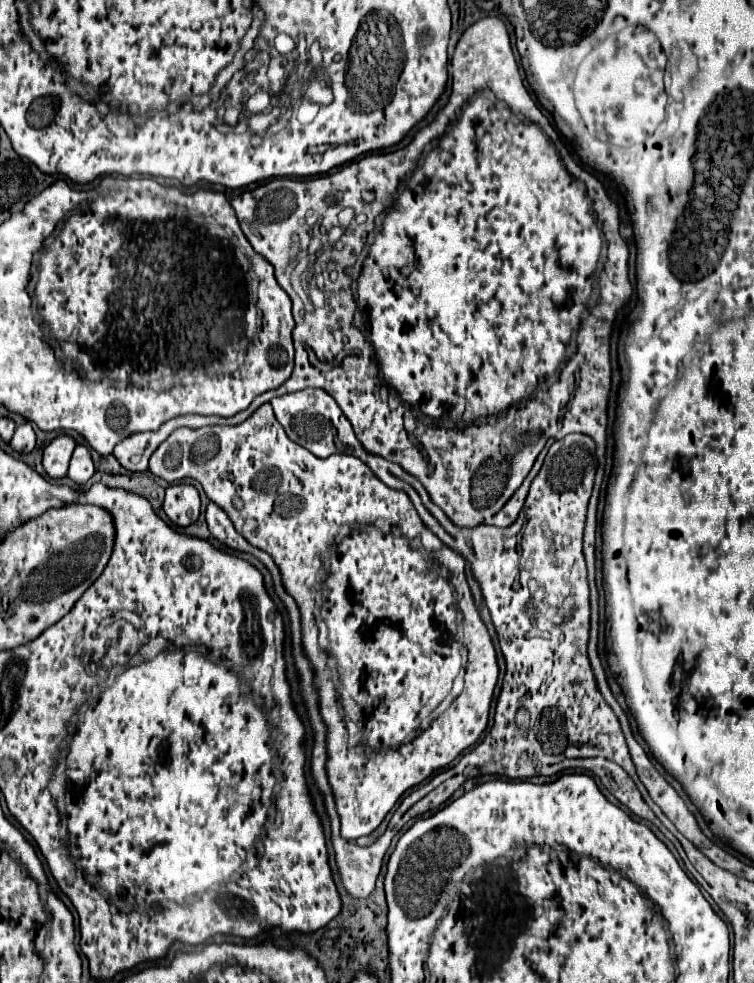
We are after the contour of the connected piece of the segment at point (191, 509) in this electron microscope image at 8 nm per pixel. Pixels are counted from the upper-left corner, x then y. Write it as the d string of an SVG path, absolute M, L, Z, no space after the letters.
M175 484L167 488L163 510L173 524L177 526L193 524L199 518L199 508L201 508L199 492L193 486Z

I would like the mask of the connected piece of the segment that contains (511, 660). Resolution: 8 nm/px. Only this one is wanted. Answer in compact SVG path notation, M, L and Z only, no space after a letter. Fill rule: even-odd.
M567 434L565 438L557 440L545 458L545 464L537 478L531 484L529 496L525 500L525 506L509 528L491 528L491 526L477 526L473 530L461 530L453 526L445 514L437 512L437 522L445 528L447 534L451 534L455 540L469 540L473 548L473 558L469 560L469 568L473 578L477 580L481 588L481 596L485 606L489 608L491 622L497 632L499 648L505 658L505 678L503 678L503 688L497 698L497 710L493 718L493 726L483 738L481 744L477 744L469 756L461 760L459 766L444 769L435 775L428 783L422 784L401 802L401 805L392 816L385 833L372 845L363 848L353 842L347 842L339 834L339 816L337 816L337 806L333 796L325 796L325 808L331 818L331 840L335 848L335 860L339 866L341 880L345 888L355 896L355 898L367 898L377 882L377 876L383 866L385 852L389 850L393 837L402 829L400 818L407 812L413 804L425 798L429 792L443 784L445 780L453 778L459 774L469 778L477 776L507 776L511 780L527 780L533 776L540 775L552 777L556 774L549 774L551 766L557 766L559 762L567 758L607 758L615 764L619 764L637 786L641 786L641 780L637 776L635 764L629 756L629 748L625 742L625 736L621 732L621 724L615 716L615 712L605 704L605 698L601 696L597 688L597 680L593 676L589 658L587 658L587 642L589 642L589 584L587 584L587 566L583 558L583 528L585 528L585 518L587 518L587 504L593 492L593 482L595 482L595 472L597 472L597 456L595 456L595 440L591 436L583 434ZM519 708L525 708L531 716L527 732L523 732L517 722L515 714Z

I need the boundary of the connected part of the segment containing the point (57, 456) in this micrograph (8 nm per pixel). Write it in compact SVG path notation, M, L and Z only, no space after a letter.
M59 434L43 450L43 468L51 478L63 478L75 448L75 440L67 434Z

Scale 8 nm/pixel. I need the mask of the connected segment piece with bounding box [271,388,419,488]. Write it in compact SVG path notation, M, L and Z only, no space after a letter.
M305 388L305 390L299 390L299 392L293 392L293 394L285 394L285 396L279 396L279 398L273 398L271 400L271 406L275 410L275 416L279 420L279 424L285 428L287 436L301 444L303 448L311 450L311 454L315 454L317 458L327 458L329 454L351 454L355 458L359 458L361 462L365 462L375 474L379 470L387 470L389 474L401 478L403 482L407 482L409 486L417 486L419 482L415 478L411 478L409 474L405 474L397 464L391 464L387 460L381 460L377 456L371 456L363 450L361 442L355 438L355 432L349 424L349 420L343 416L341 408L337 406L337 402L325 392L325 390L317 390L317 388Z

